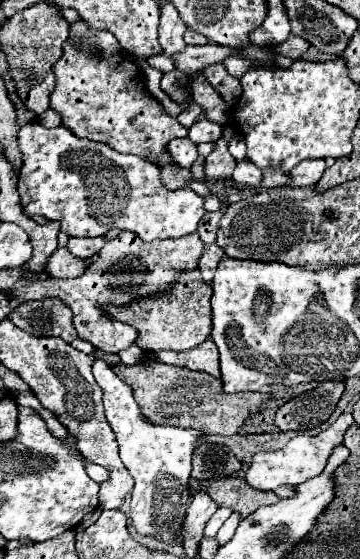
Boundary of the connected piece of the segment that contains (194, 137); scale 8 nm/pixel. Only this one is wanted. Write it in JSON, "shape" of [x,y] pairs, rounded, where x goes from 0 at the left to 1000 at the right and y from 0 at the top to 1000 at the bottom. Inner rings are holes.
{"shape":[[[564,211],[564,215],[547,215],[531,229],[525,229],[525,250],[542,254],[542,258],[558,258],[558,254],[597,254],[603,247],[614,247],[614,225]]]}

